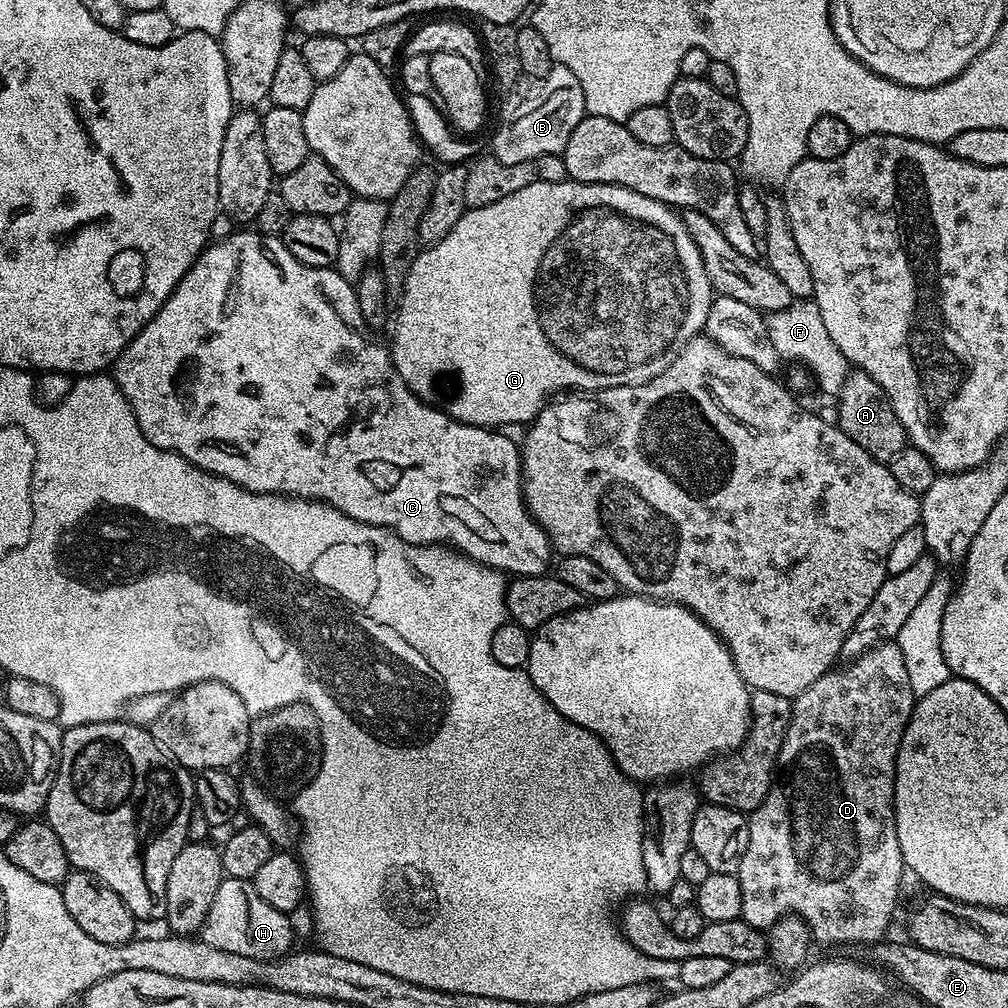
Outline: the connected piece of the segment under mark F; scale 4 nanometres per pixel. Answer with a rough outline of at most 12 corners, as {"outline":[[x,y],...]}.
{"outline":[[815,300],[767,313],[766,340],[839,397],[850,365]]}

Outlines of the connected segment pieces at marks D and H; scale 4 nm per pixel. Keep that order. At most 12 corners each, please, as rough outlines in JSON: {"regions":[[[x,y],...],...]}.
{"regions":[[[906,658],[792,700],[741,917],[881,943],[906,877]],[[225,878],[198,936],[218,950],[279,960],[289,913]]]}

